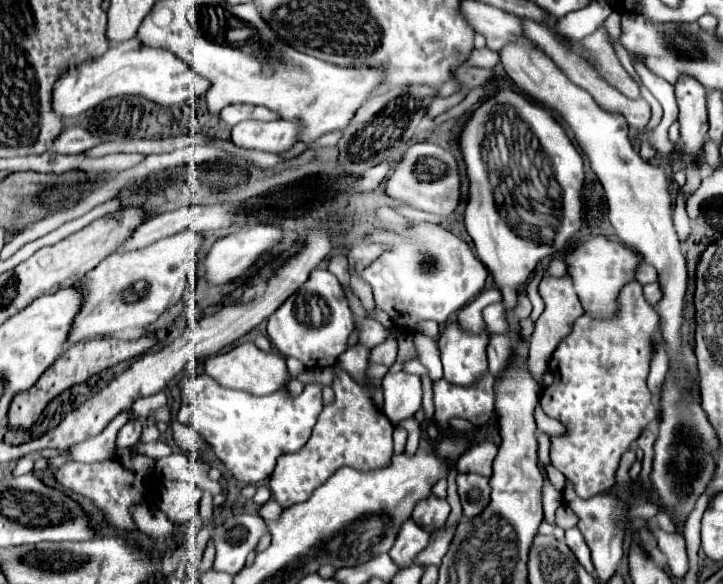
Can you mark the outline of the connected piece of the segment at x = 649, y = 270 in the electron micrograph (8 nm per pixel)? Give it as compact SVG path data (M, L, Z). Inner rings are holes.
M640 264L638 270L636 270L636 280L644 286L648 282L656 282L656 270L648 264Z

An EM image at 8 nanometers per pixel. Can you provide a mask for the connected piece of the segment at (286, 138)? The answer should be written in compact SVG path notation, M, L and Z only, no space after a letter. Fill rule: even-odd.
M244 120L232 128L232 142L262 152L280 152L296 142L296 134L298 126L286 120L278 122Z

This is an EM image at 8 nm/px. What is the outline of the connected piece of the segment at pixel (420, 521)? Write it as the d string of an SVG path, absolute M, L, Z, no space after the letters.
M430 494L430 498L424 498L422 502L418 502L418 506L414 508L412 520L418 526L422 526L426 532L432 532L434 528L442 528L446 524L448 514L450 514L448 502L442 498L434 498L434 494Z

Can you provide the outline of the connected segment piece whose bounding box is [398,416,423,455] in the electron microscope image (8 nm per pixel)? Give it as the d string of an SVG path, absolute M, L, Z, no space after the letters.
M414 416L402 420L398 423L398 426L404 426L408 432L407 443L405 447L405 453L413 455L418 447L419 440L422 436L422 422L418 421Z

